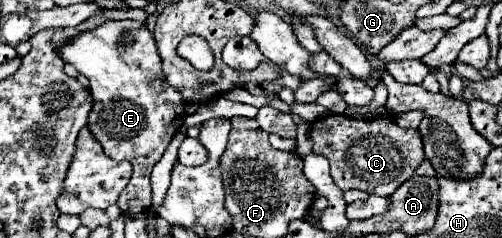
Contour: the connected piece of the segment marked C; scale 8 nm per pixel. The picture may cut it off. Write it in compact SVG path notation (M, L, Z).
M330 114L312 124L310 136L314 140L314 152L328 158L330 176L340 190L356 188L368 194L390 196L416 172L424 160L420 134L412 128L400 128L390 116L360 120Z

